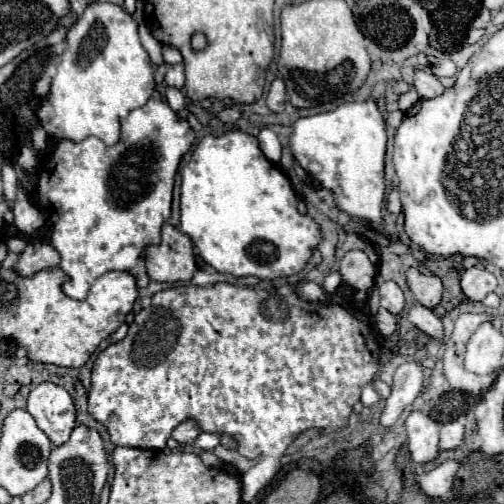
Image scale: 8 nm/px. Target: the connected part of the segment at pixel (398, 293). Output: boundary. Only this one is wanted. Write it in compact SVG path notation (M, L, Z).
M382 281L378 285L378 289L380 289L380 305L384 309L388 309L392 315L400 315L406 307L406 299L404 299L402 289L394 281Z

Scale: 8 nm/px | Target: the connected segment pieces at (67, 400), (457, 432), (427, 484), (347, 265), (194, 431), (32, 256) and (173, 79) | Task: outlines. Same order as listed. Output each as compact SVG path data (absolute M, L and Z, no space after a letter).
M40 383L28 395L26 411L54 445L68 441L76 427L76 409L66 389L54 383Z
M458 421L442 425L440 429L440 449L456 449L464 439L464 427Z
M444 461L440 463L438 467L434 467L432 471L428 473L422 473L418 477L418 485L420 485L420 491L428 497L446 497L452 483L454 483L454 477L456 477L456 471L458 471L460 463L458 461Z
M348 251L340 261L340 273L344 283L356 289L356 303L364 303L376 277L376 267L370 263L368 255L364 251Z
M184 421L172 431L172 439L176 439L178 443L192 443L198 435L200 435L200 429L198 425L194 425L194 421Z
M32 241L26 251L20 255L16 265L12 267L20 277L32 277L34 273L56 267L58 265L58 253L54 253L54 247L44 241Z
M168 65L168 73L164 77L166 85L172 85L176 89L182 89L184 85L184 65Z

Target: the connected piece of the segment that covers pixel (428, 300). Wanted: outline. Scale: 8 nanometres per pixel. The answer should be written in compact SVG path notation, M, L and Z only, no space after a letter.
M410 267L406 271L406 281L408 281L408 287L414 293L414 297L424 307L432 309L432 307L436 307L440 303L442 293L444 293L440 277L436 277L436 275L424 275L416 267Z

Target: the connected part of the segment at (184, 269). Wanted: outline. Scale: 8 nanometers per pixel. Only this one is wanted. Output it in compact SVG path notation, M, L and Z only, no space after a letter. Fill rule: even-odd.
M168 223L162 227L162 241L158 245L146 245L144 261L148 277L160 283L190 281L196 271L190 237Z

